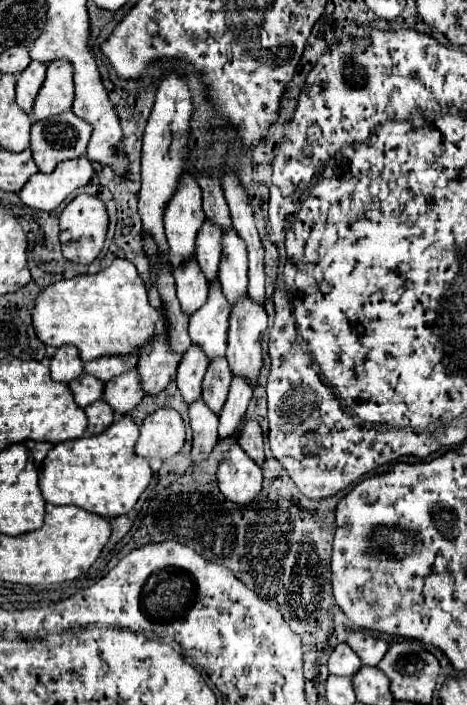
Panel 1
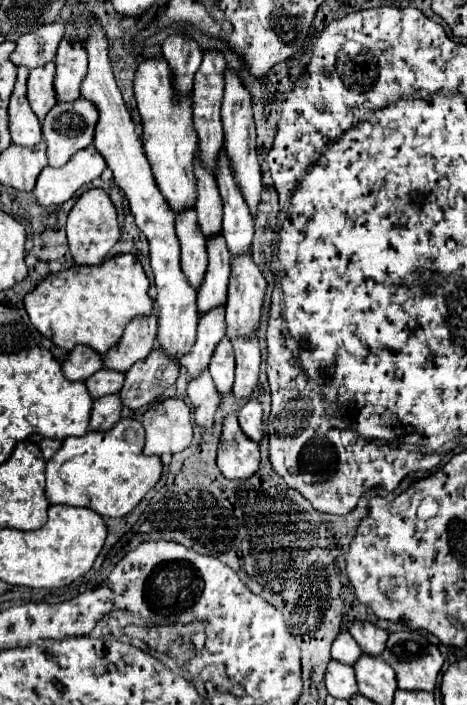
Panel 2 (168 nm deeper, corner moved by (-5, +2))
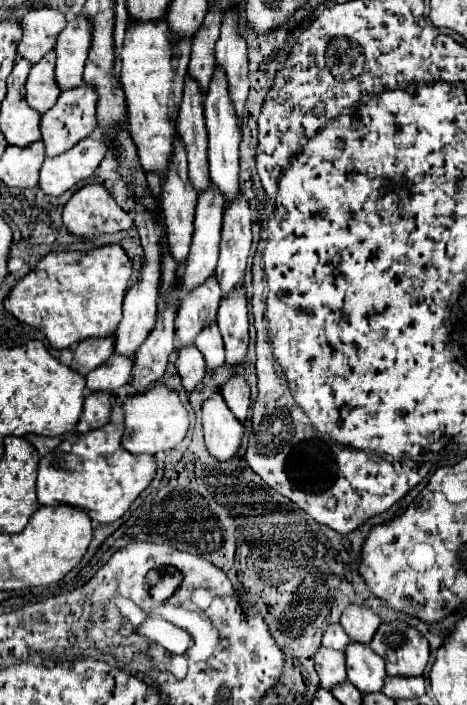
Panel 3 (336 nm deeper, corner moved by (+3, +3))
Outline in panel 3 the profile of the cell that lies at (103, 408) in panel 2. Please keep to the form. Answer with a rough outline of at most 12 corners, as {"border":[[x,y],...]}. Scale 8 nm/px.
{"border":[[88,393],[76,431],[86,433],[110,421],[110,393]]}

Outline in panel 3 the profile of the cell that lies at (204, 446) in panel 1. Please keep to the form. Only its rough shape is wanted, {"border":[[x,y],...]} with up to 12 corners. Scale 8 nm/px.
{"border":[[194,343],[176,347],[176,369],[190,393],[206,375],[206,363]]}

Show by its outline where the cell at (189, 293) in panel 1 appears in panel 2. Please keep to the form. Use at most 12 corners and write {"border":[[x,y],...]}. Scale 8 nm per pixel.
{"border":[[196,212],[176,216],[182,272],[196,290],[208,266]]}

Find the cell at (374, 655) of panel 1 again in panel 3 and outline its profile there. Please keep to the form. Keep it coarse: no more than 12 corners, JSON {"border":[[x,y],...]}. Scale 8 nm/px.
{"border":[[348,605],[340,625],[352,641],[370,643],[380,617]]}

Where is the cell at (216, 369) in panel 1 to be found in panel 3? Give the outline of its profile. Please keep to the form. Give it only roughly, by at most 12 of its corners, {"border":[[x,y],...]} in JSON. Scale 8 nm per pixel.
{"border":[[212,321],[194,343],[208,369],[224,365],[224,341]]}

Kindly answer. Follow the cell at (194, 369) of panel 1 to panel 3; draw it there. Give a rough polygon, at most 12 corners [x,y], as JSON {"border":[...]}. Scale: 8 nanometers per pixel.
{"border":[[212,275],[182,297],[176,337],[190,345],[216,319],[220,285]]}

